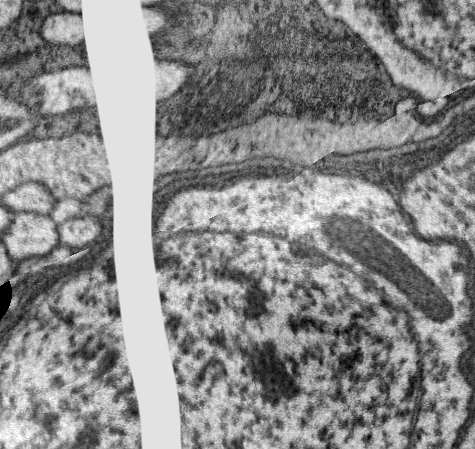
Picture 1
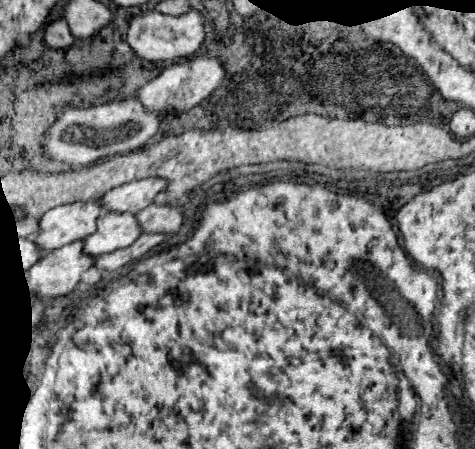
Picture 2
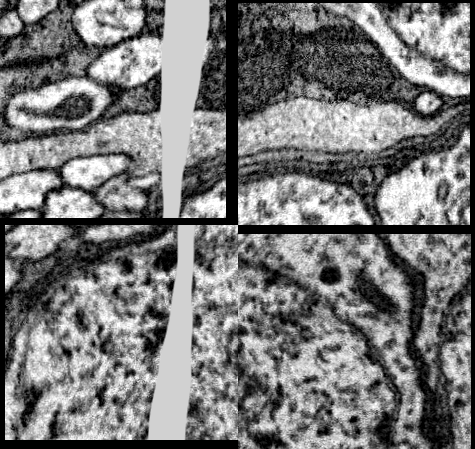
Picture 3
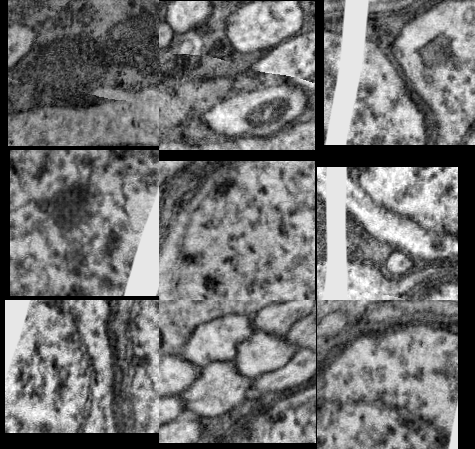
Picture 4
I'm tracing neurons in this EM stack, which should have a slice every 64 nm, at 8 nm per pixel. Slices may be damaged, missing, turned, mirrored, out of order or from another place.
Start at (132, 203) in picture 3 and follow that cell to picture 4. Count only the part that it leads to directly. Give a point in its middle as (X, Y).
(308, 332)

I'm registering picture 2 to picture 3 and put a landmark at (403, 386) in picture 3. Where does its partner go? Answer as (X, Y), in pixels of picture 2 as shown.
(421, 394)

